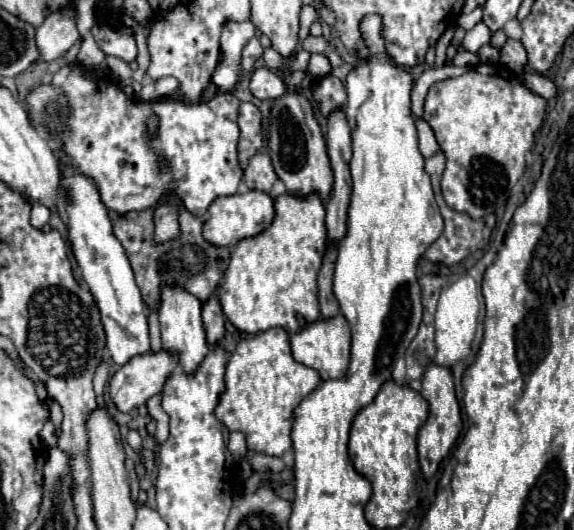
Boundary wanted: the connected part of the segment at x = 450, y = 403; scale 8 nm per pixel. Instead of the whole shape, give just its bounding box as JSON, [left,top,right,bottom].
[418,362,462,478]

